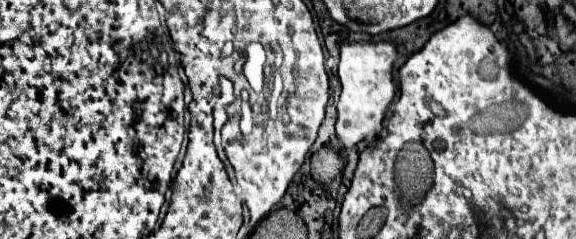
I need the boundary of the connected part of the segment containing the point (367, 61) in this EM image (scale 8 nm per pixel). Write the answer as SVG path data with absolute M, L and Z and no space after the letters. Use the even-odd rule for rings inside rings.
M344 42L340 46L338 78L342 82L342 94L338 102L336 134L340 146L350 150L362 140L374 140L382 130L382 118L396 94L392 66L396 60L396 48L392 42Z

